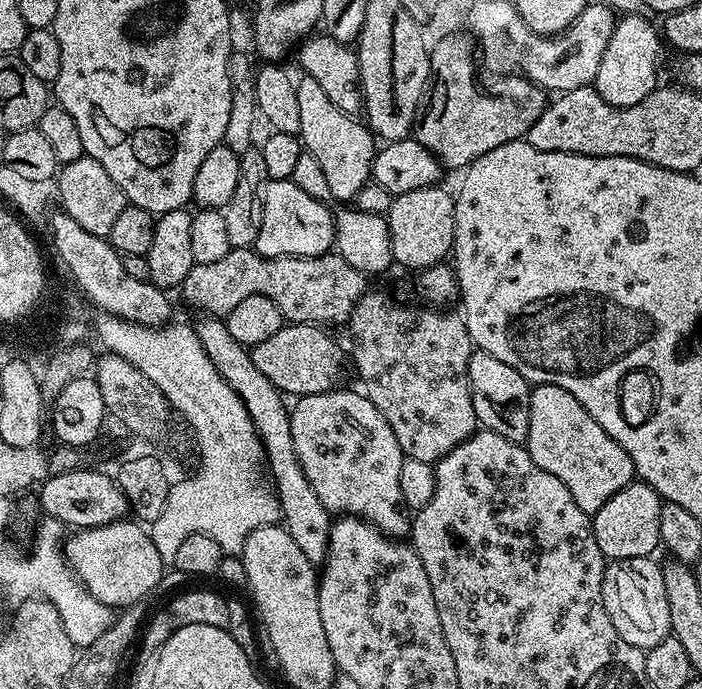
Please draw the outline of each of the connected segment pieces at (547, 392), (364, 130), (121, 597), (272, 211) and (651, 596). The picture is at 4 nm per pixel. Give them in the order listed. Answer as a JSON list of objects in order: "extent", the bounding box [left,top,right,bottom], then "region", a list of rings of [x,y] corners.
[{"extent":[526,384,636,514],"region":[[[538,384],[531,389],[531,394],[530,430],[526,441],[530,458],[534,458],[542,470],[554,474],[584,512],[594,514],[602,510],[618,490],[633,483],[636,468],[630,454],[626,454],[626,450],[590,418],[582,402],[578,402],[574,394],[562,390],[562,386]]]},{"extent":[295,75,378,201],"region":[[[301,75],[295,81],[301,128],[298,133],[303,147],[316,159],[320,172],[324,175],[324,184],[336,200],[355,201],[362,186],[369,183],[372,175],[372,163],[378,151],[367,123],[356,121],[357,117],[350,112],[338,110],[330,98],[322,91],[322,86],[314,78]]]},{"extent":[62,520,166,608],"region":[[[132,520],[79,529],[63,541],[62,554],[88,592],[113,608],[125,608],[143,601],[148,592],[159,587],[166,568],[151,535]]]},{"extent":[255,179,336,256],"region":[[[295,179],[268,180],[264,185],[264,209],[255,249],[262,256],[322,256],[331,253],[336,239],[334,212],[311,196]]]},{"extent":[602,556,672,650],"region":[[[643,556],[642,558],[622,558],[621,560],[611,561],[604,569],[604,581],[602,582],[602,598],[604,599],[604,605],[606,606],[606,614],[610,614],[610,622],[614,622],[614,630],[618,630],[618,634],[622,634],[622,638],[626,638],[626,642],[630,642],[630,646],[634,646],[635,648],[641,650],[647,650],[649,648],[653,648],[654,646],[658,646],[658,642],[662,642],[662,638],[666,638],[672,631],[672,627],[670,626],[670,602],[666,602],[666,582],[664,581],[664,569],[658,563],[655,564],[655,559]]]}]

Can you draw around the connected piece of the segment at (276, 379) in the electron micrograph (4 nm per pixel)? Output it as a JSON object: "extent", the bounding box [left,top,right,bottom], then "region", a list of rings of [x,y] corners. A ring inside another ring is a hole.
{"extent":[251,323,340,398],"region":[[[285,323],[278,334],[266,342],[251,345],[253,364],[278,388],[292,398],[330,392],[337,387],[336,371],[340,368],[340,348],[327,336],[323,327],[311,324]]]}

